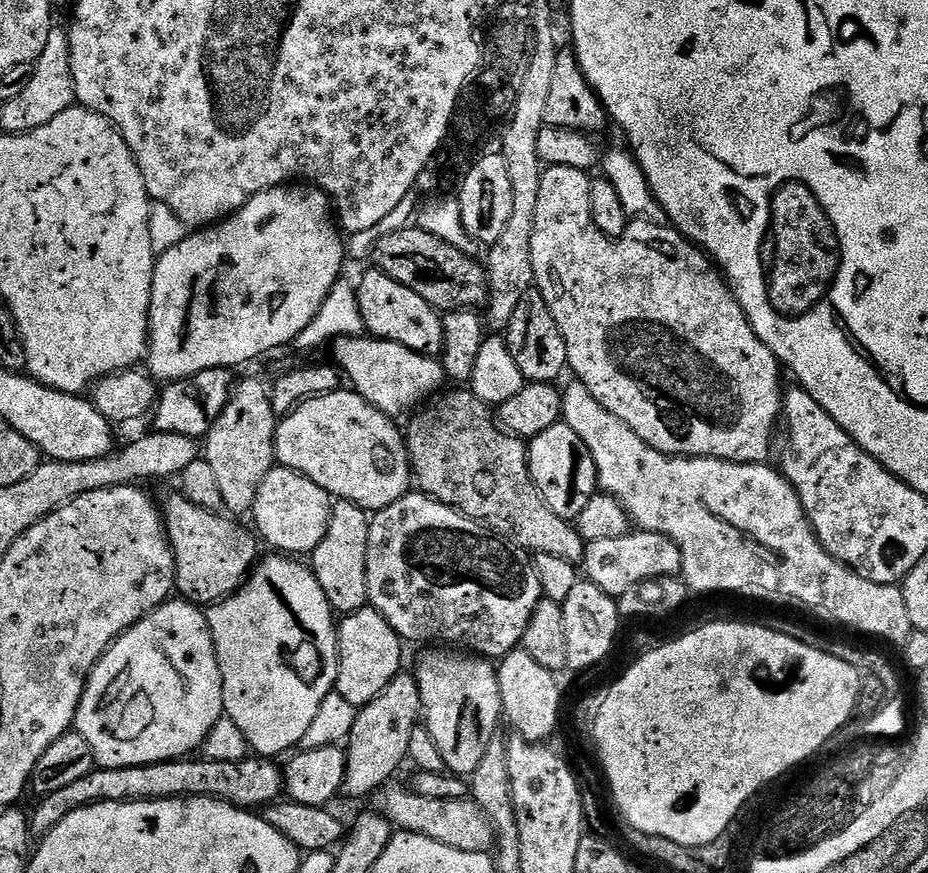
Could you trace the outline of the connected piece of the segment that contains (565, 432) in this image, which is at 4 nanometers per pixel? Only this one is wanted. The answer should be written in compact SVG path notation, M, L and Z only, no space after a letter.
M563 422L551 424L546 431L531 437L528 444L528 465L530 474L542 494L542 498L566 521L579 521L582 510L590 502L590 498L597 495L598 477L596 475L596 463L590 454L590 450L574 434L571 426Z

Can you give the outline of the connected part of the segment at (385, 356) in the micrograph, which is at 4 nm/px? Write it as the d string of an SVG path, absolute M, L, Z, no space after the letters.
M373 336L337 337L334 346L335 363L352 380L351 384L364 399L391 416L416 403L418 398L435 393L440 382L445 381L444 367L435 358L410 350L391 340L379 340Z

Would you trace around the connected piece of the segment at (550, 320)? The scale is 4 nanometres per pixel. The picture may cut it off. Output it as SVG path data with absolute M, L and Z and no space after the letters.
M535 286L522 294L522 302L518 302L518 310L514 310L514 318L510 318L506 329L508 349L518 362L518 370L522 370L525 381L537 384L556 382L568 368L566 342L562 338L562 330L558 330L558 322L554 322L554 314L546 306L542 294Z

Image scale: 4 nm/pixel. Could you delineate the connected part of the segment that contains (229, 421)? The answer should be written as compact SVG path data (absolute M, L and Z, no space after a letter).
M244 380L235 385L232 399L208 429L206 459L214 470L218 490L224 499L223 507L229 513L253 511L258 490L276 460L277 423L269 389L263 388L256 380Z

